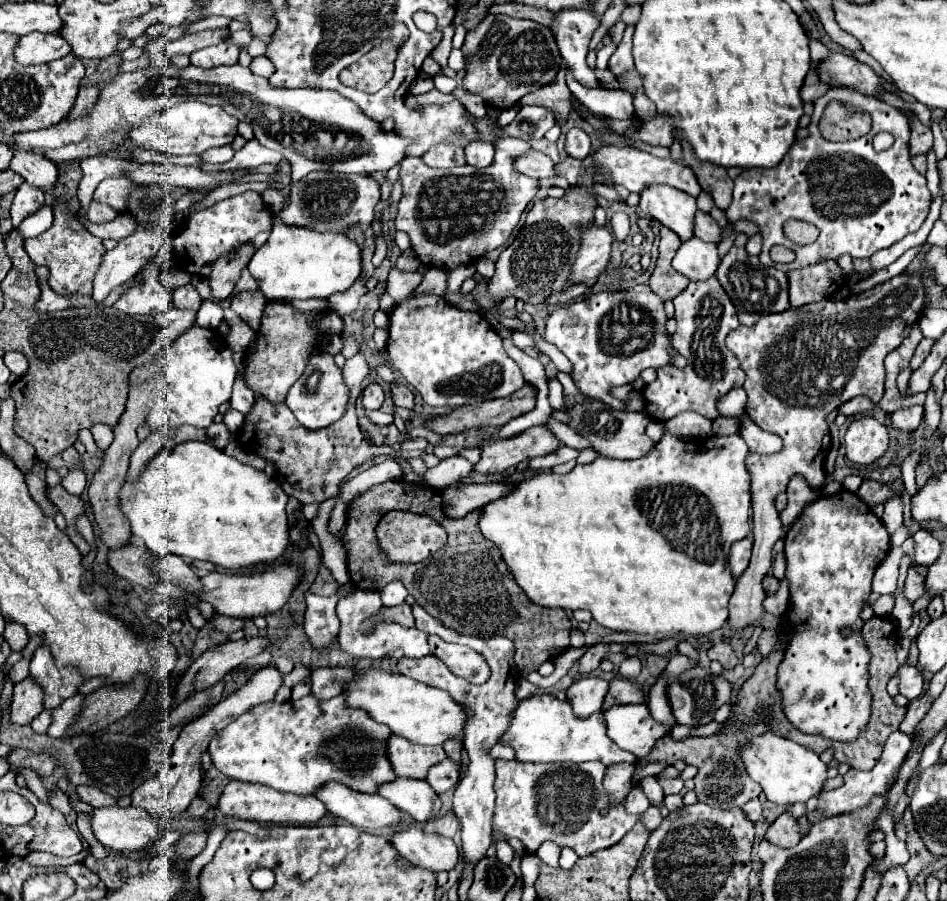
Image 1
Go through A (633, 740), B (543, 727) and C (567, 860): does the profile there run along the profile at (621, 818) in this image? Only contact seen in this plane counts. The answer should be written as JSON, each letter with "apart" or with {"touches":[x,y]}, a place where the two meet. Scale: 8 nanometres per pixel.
{"A":"apart","B":{"touches":[561,762]},"C":{"touches":[572,849]}}

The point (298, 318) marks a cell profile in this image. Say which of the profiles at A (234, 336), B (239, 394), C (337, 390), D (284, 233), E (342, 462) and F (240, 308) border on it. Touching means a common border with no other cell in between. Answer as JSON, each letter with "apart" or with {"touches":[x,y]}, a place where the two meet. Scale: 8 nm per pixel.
{"A":{"touches":[251,342]},"B":{"touches":[243,377]},"C":{"touches":[301,375]},"D":{"touches":[278,299]},"E":{"touches":[270,401]},"F":{"touches":[262,315]}}

